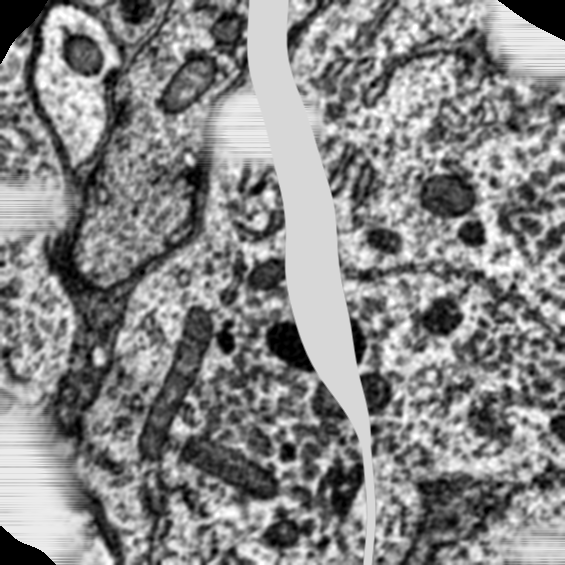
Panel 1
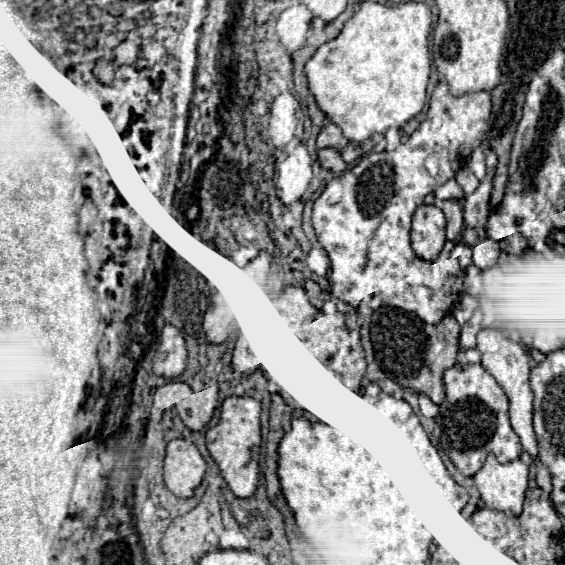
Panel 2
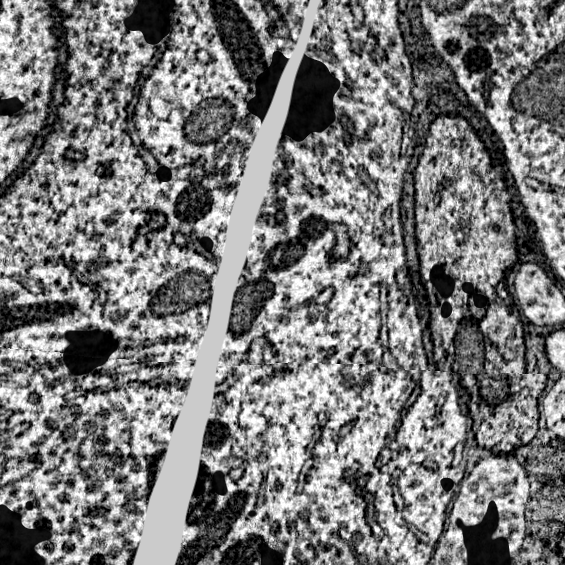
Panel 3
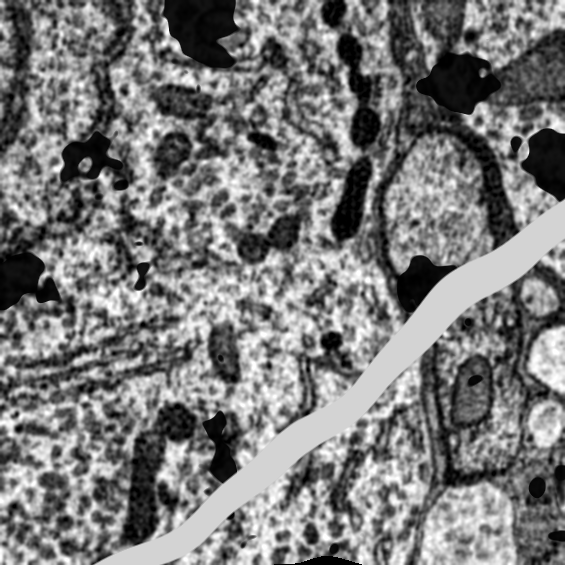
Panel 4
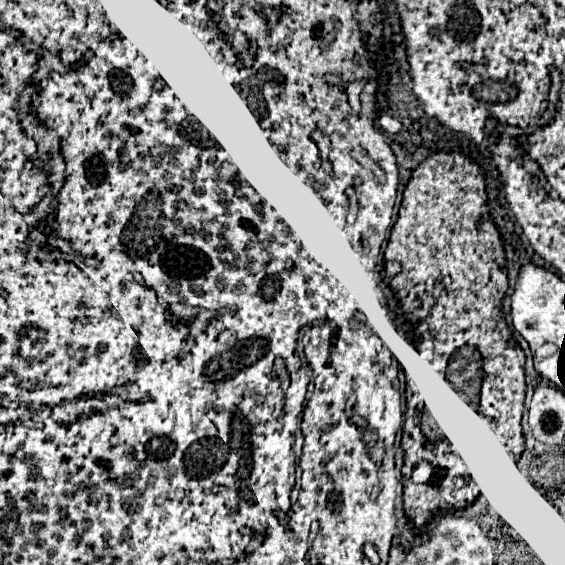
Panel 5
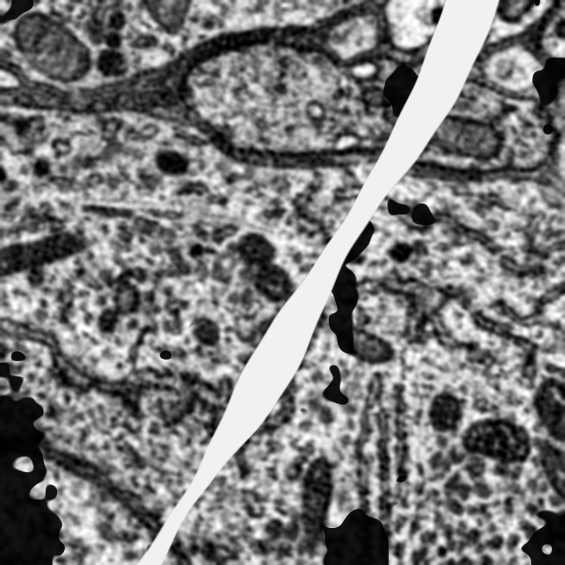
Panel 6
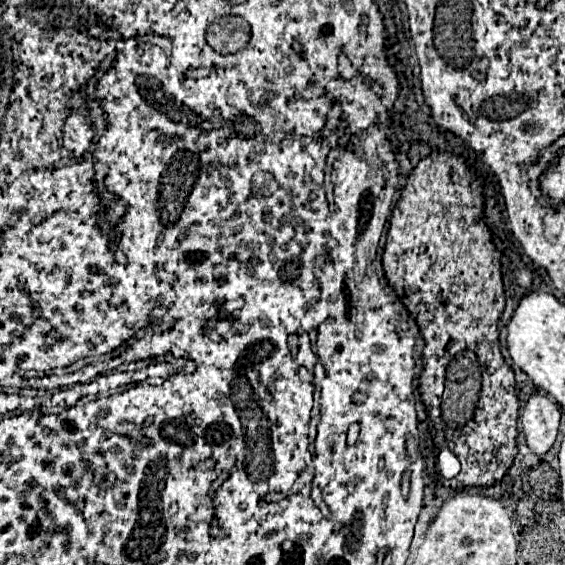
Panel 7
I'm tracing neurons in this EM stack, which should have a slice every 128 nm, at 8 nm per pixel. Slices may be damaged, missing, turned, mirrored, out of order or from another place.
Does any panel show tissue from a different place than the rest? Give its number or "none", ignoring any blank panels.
2

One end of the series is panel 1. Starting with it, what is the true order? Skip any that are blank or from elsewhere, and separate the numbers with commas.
1, 5, 7, 4, 6, 3

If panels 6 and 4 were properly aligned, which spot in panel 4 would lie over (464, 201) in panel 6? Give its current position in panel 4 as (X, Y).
(409, 402)

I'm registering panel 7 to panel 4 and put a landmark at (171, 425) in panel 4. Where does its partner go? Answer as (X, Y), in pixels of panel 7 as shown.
(181, 439)

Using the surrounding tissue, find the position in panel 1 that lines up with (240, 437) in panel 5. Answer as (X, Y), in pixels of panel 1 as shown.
(403, 174)

